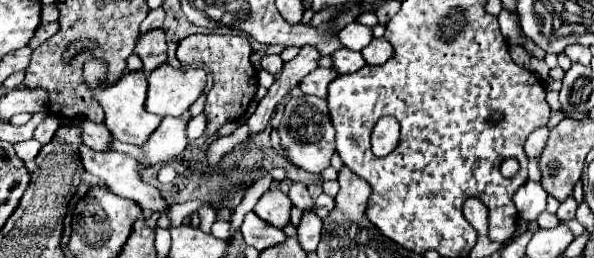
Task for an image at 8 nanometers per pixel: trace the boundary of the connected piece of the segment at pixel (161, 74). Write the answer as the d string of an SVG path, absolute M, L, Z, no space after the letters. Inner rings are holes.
M161 65L157 67L153 73L149 73L147 77L149 89L147 89L147 101L145 101L145 109L149 113L155 113L159 117L167 117L167 115L181 115L185 113L195 99L203 93L205 89L205 71L203 69L173 69L169 65Z

